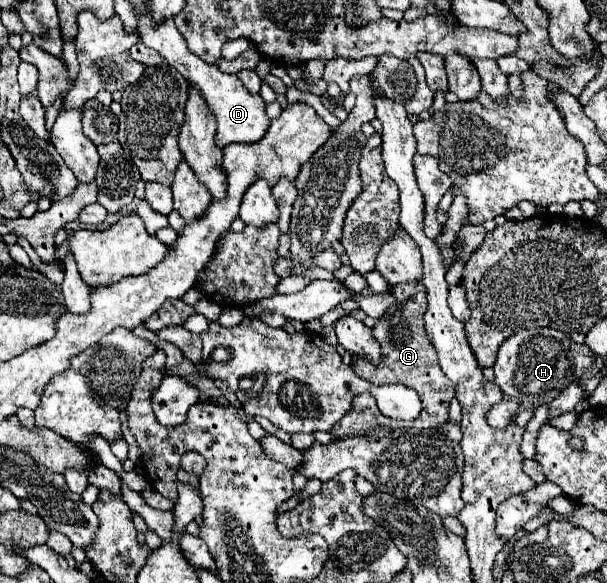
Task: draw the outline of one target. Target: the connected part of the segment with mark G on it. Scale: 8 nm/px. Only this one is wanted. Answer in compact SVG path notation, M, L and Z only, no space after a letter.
M422 280L406 282L402 286L394 286L392 294L396 296L396 304L394 304L392 312L386 312L372 328L374 338L382 346L382 362L378 362L378 366L374 366L372 362L358 358L352 364L352 370L354 370L354 374L358 374L360 378L364 378L372 384L414 386L414 390L420 394L422 404L424 404L420 418L416 418L416 426L418 428L426 426L426 424L434 424L434 428L442 426L448 420L448 406L450 406L450 400L454 398L454 384L446 378L446 374L442 374L442 368L438 366L436 350L430 344L426 330L424 330L426 288L422 286Z

